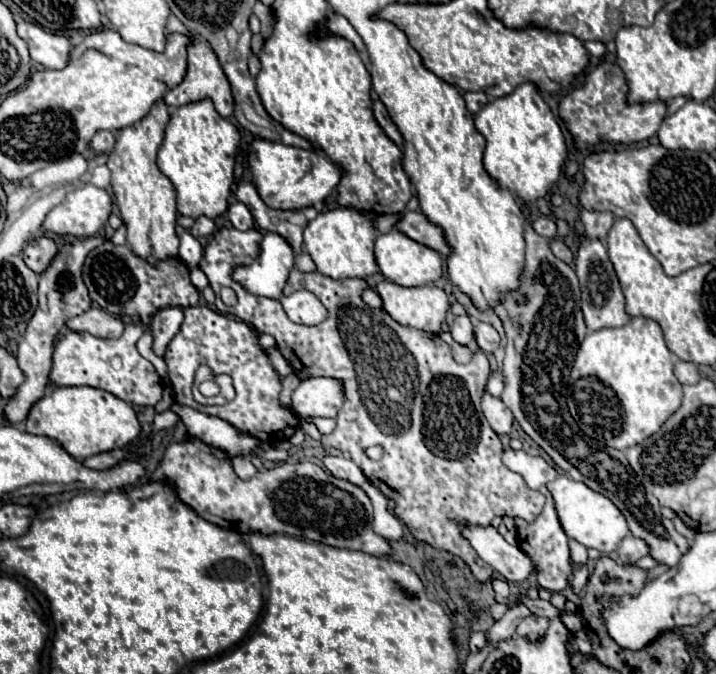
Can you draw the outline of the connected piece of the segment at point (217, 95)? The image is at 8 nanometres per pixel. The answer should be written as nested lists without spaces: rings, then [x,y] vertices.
[[[195,37],[195,43],[187,49],[189,51],[189,67],[187,67],[187,75],[183,79],[183,83],[171,91],[167,91],[165,95],[165,103],[173,105],[173,107],[181,107],[193,101],[203,101],[203,99],[211,99],[217,113],[221,117],[231,117],[235,111],[235,101],[233,101],[233,93],[231,93],[231,85],[227,81],[227,75],[223,73],[219,59],[215,55],[215,51],[211,49],[211,45],[203,39],[203,37]]]

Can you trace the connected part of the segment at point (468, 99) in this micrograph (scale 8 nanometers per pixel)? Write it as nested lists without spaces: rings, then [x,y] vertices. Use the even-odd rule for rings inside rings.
[[[463,91],[461,93],[463,95],[463,99],[465,99],[465,103],[467,103],[467,109],[471,111],[471,113],[477,113],[489,99],[487,99],[487,95],[485,93],[481,93],[481,91],[477,91],[477,93],[469,93],[469,91]]]

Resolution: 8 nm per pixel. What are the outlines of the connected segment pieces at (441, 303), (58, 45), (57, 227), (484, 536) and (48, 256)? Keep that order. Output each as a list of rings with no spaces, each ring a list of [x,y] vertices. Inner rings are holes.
[[[391,281],[377,283],[383,309],[403,327],[437,333],[449,309],[447,295],[441,287],[399,287]]]
[[[19,19],[17,21],[17,33],[27,41],[31,59],[35,63],[41,63],[47,69],[63,69],[69,63],[71,55],[71,39],[63,33],[49,33],[41,25]]]
[[[85,183],[69,191],[67,197],[47,213],[43,229],[57,235],[91,237],[101,231],[109,213],[111,195],[91,183]]]
[[[467,525],[463,537],[467,537],[479,557],[509,583],[521,583],[537,571],[533,561],[519,547],[509,545],[493,527]]]
[[[41,237],[41,239],[35,239],[31,241],[25,249],[23,249],[23,261],[29,269],[33,269],[37,275],[41,275],[49,265],[51,261],[55,259],[55,255],[59,253],[57,245],[53,243],[53,239],[47,239],[47,237]]]

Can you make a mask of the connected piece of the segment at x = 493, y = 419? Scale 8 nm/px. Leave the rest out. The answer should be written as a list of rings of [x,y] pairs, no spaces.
[[[485,393],[483,399],[481,399],[481,409],[483,409],[483,415],[489,421],[491,429],[497,435],[509,435],[511,433],[513,415],[511,415],[511,411],[505,407],[505,403],[501,399],[495,399],[489,393]]]

